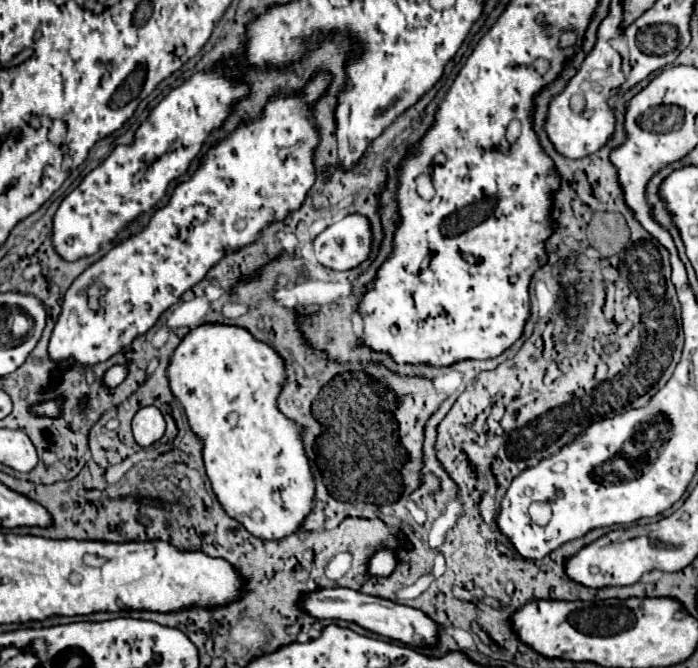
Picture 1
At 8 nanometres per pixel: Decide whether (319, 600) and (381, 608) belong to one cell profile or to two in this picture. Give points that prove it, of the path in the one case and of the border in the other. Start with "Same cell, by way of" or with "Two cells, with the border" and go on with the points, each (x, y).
Same cell, by way of (348, 608)

